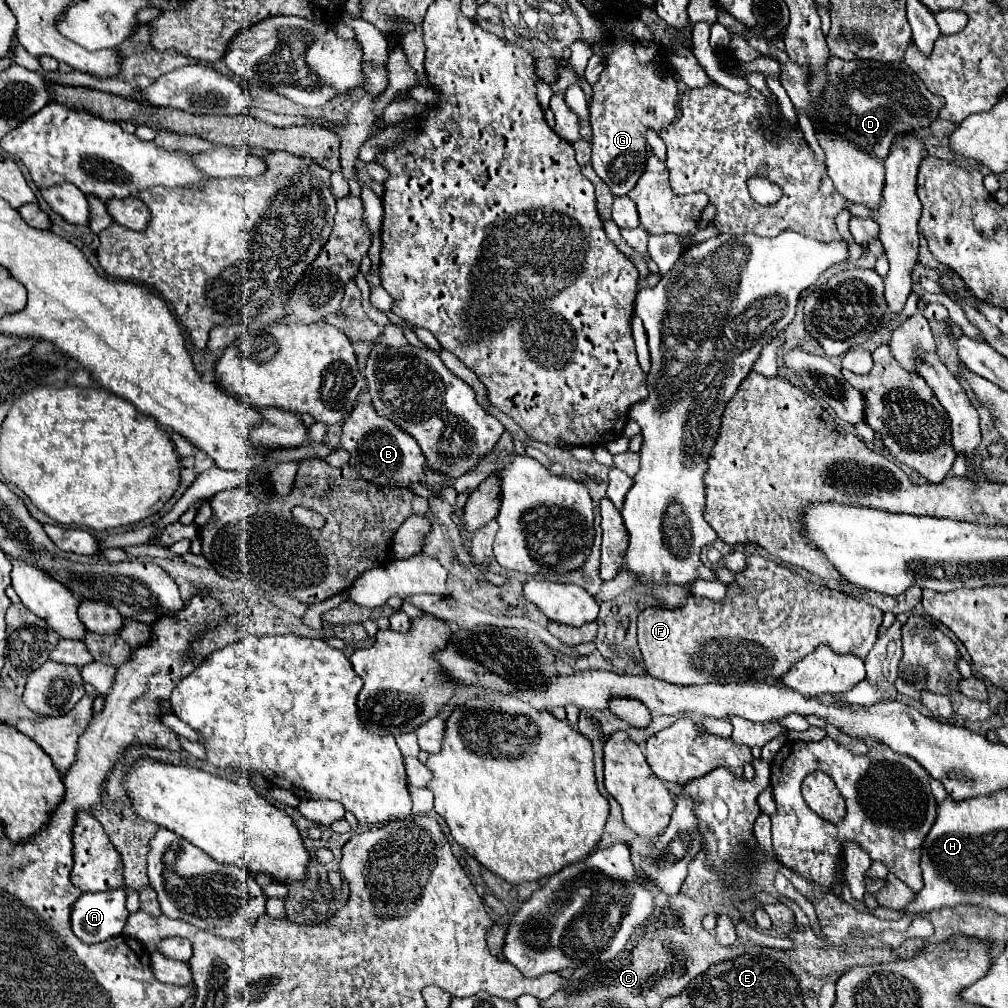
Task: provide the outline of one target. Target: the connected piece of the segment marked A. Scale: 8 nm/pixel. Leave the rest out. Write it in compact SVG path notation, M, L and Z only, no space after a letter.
M123 889L83 893L71 907L71 929L83 943L99 943L121 935L127 915Z

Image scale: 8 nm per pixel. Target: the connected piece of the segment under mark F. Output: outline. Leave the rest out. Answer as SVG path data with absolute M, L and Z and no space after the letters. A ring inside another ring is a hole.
M747 555L747 569L737 573L735 583L727 587L727 599L723 603L691 595L685 605L675 611L645 609L639 615L637 639L647 673L655 679L663 679L675 685L743 683L753 679L765 681L769 677L783 677L793 663L813 653L813 649L821 643L829 645L837 653L853 653L865 659L877 641L881 619L883 611L871 607L865 601L853 599L843 591L805 581L801 575L759 555ZM741 587L747 591L747 595L739 593Z

